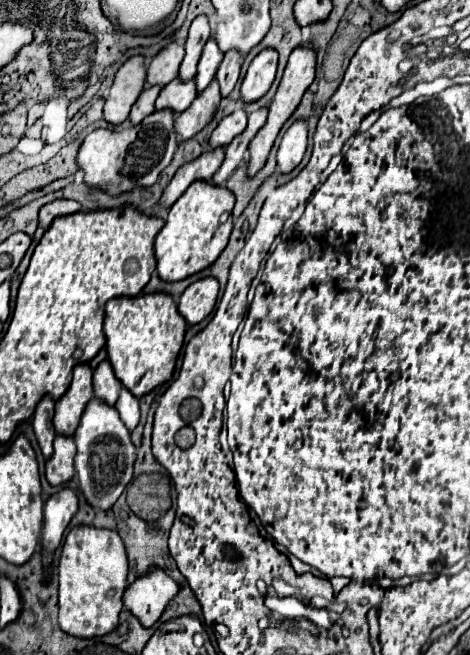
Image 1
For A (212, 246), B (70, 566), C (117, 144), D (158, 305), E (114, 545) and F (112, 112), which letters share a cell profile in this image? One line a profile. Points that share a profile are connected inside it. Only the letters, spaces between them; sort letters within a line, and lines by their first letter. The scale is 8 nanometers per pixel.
A
B E
C
D
F

